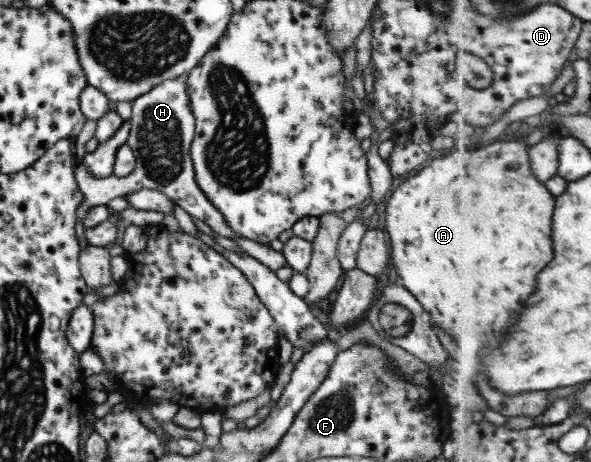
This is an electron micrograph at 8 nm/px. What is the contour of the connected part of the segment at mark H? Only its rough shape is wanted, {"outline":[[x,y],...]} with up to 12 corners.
{"outline":[[187,73],[132,104],[134,168],[95,179],[75,166],[74,220],[141,188],[228,240],[240,237],[195,184]]}

